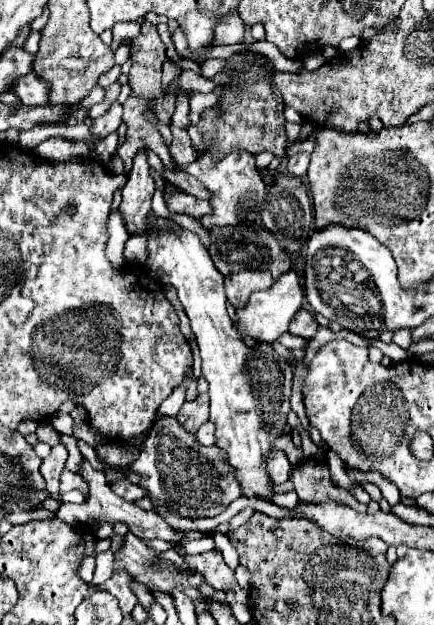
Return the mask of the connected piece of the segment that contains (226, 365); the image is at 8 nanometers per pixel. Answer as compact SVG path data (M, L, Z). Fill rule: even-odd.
M186 229L166 231L152 235L148 241L148 269L160 283L170 283L178 291L178 299L184 305L186 315L190 317L192 333L198 339L200 357L202 357L202 375L208 381L210 395L210 421L216 425L216 445L226 451L228 463L236 471L236 481L242 487L244 497L256 497L262 501L270 501L274 495L274 483L266 469L266 461L274 449L274 441L284 435L284 427L288 423L286 415L290 413L290 393L292 393L292 369L274 369L274 349L270 343L256 341L248 347L244 337L234 327L228 311L226 311L226 293L224 293L224 277L218 273L208 251L200 243L198 235Z

